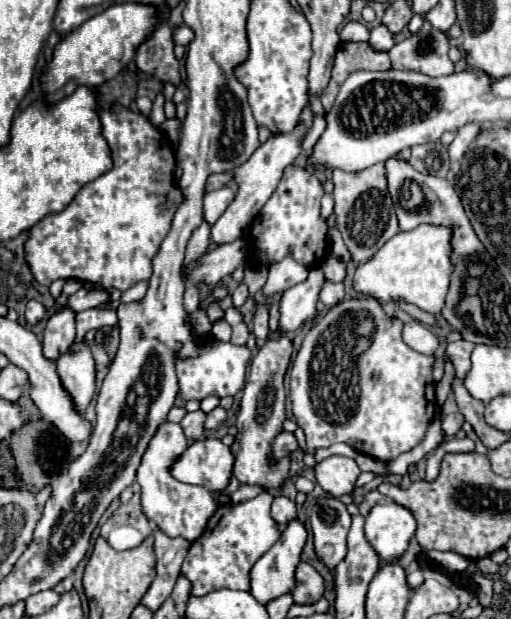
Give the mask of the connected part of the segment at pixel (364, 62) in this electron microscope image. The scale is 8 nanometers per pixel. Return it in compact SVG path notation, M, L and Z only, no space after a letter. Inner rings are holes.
M341 43L335 55L335 67L329 85L321 93L321 101L325 107L325 113L331 111L337 91L341 83L355 71L387 71L391 69L389 55L383 51L373 49L369 43Z

